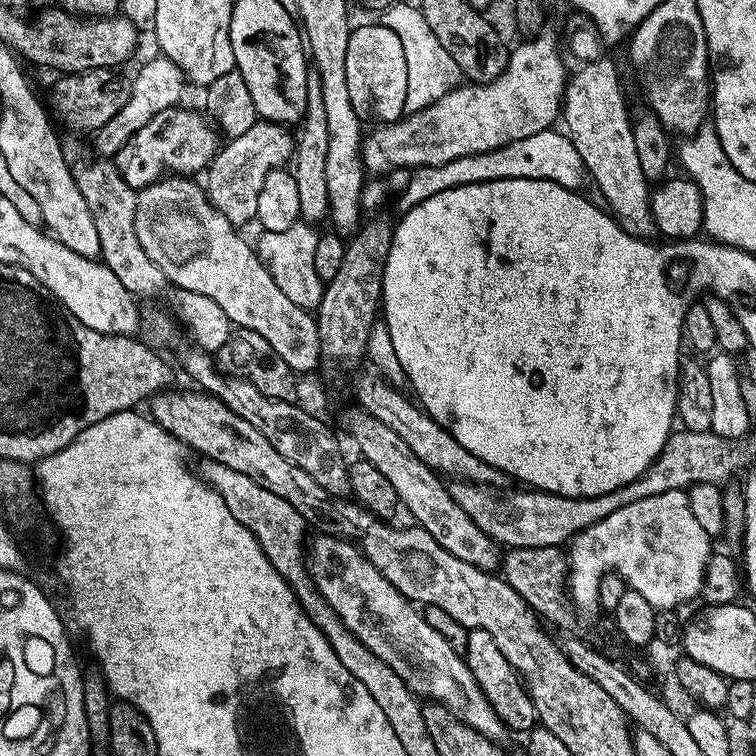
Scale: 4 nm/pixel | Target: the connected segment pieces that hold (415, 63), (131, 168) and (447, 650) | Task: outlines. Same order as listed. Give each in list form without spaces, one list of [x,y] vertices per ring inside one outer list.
[[[397,2],[393,8],[387,8],[382,13],[382,23],[390,30],[394,30],[398,38],[402,38],[402,46],[406,50],[408,77],[406,78],[405,113],[411,114],[430,106],[461,83],[460,68],[455,65],[454,59],[446,54],[438,39],[434,38],[433,31],[427,26],[426,19],[415,3]]]
[[[184,106],[154,114],[154,118],[150,118],[150,122],[146,122],[146,126],[142,126],[142,130],[138,130],[138,134],[134,134],[134,138],[130,138],[130,142],[126,142],[126,146],[115,154],[115,166],[128,185],[139,190],[168,173],[186,177],[196,174],[192,172],[203,173],[216,156],[222,140],[217,129],[201,116],[196,112],[187,112]]]
[[[323,534],[313,537],[310,540],[310,559],[307,561],[312,584],[330,606],[330,610],[334,610],[334,614],[344,623],[346,630],[350,630],[350,634],[354,634],[354,638],[358,638],[358,642],[362,642],[362,646],[370,650],[370,654],[382,658],[382,662],[386,662],[386,666],[390,666],[390,670],[394,670],[394,674],[402,678],[413,696],[450,710],[450,714],[466,722],[466,726],[478,730],[488,740],[503,741],[503,736],[506,736],[504,723],[498,718],[498,714],[494,714],[494,706],[490,706],[478,682],[474,682],[474,674],[470,674],[468,663],[461,653],[454,650],[454,646],[450,646],[450,642],[446,642],[446,638],[442,638],[442,634],[438,634],[438,630],[425,622],[421,609],[407,600],[394,585],[386,582],[380,571],[350,541]]]

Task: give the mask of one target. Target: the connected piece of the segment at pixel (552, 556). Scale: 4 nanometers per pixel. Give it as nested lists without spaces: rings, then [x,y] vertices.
[[[508,548],[502,556],[504,581],[527,602],[537,617],[543,618],[549,625],[556,624],[557,629],[573,627],[574,608],[566,591],[567,574],[568,561],[560,548]]]

